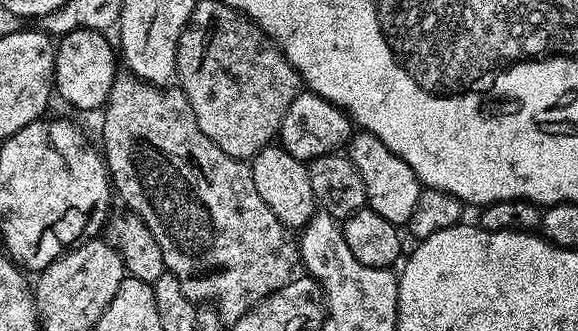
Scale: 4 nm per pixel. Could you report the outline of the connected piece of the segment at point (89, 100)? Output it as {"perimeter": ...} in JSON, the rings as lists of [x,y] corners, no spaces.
{"perimeter":[[[74,30],[62,35],[55,48],[54,89],[79,110],[98,111],[104,105],[117,77],[117,50],[106,33],[97,30]]]}

